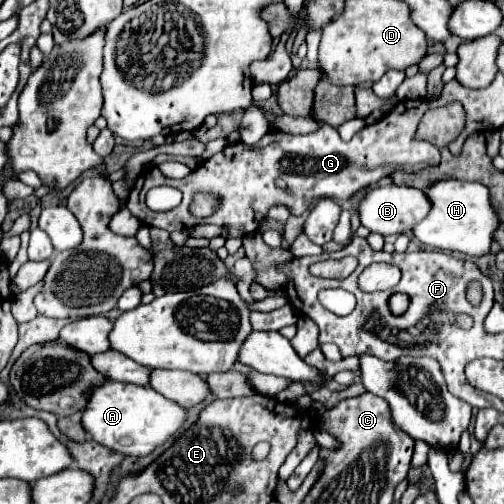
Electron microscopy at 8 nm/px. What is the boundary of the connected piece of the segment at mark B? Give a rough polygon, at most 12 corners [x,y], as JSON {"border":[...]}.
{"border":[[381,186],[359,204],[361,224],[407,234],[431,210],[423,190]]}

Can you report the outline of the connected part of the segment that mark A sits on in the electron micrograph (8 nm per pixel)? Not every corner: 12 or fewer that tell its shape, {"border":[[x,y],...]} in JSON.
{"border":[[107,380],[83,428],[117,454],[149,456],[187,408],[151,386]]}

